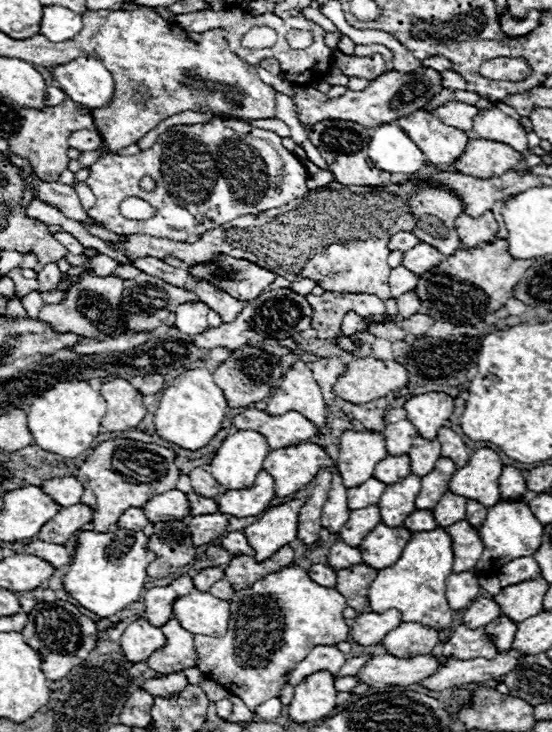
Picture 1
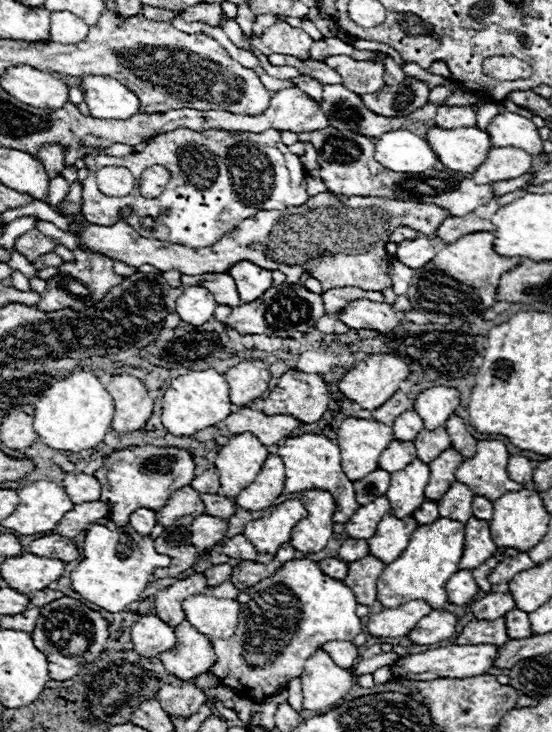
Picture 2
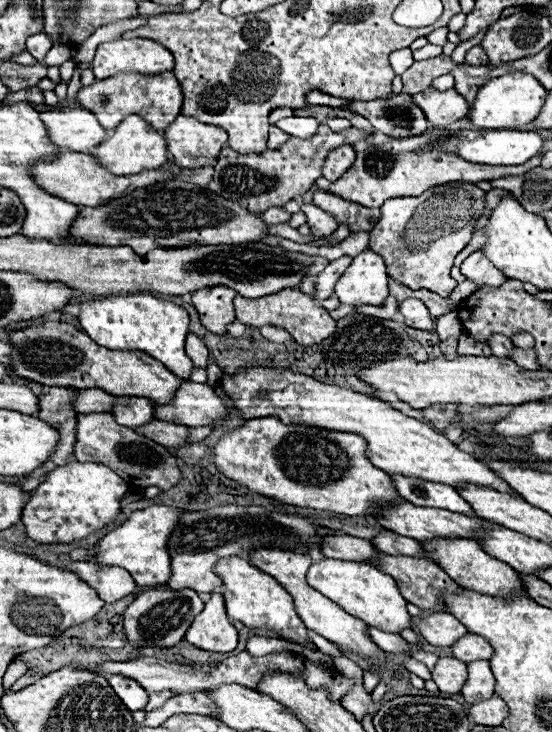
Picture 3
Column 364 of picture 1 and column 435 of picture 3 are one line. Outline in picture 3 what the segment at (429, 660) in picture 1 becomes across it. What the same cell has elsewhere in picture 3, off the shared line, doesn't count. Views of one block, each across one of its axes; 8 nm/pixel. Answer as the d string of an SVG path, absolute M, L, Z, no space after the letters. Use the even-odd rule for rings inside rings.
M438 658L436 666L432 668L432 680L436 682L440 692L446 694L460 694L466 682L466 664L458 662L456 658Z

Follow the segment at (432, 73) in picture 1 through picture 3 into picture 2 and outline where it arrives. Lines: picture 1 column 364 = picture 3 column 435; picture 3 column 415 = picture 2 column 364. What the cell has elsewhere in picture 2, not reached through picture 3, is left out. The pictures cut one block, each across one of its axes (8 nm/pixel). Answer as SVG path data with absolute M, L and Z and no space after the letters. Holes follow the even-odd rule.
M414 78L396 86L384 86L376 94L364 94L362 100L374 114L380 116L408 116L428 102L430 88Z

